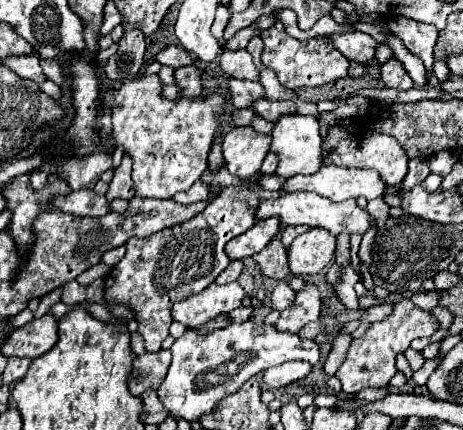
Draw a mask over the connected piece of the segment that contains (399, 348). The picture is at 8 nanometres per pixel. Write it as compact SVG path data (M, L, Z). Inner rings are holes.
M410 299L394 303L394 309L386 319L372 323L360 339L354 339L350 343L346 359L336 371L336 377L342 381L342 391L346 395L356 395L364 387L386 387L388 381L398 373L396 355L404 353L410 347L414 331L420 331L420 337L432 337L438 327L440 323L434 319L432 311L422 311Z

